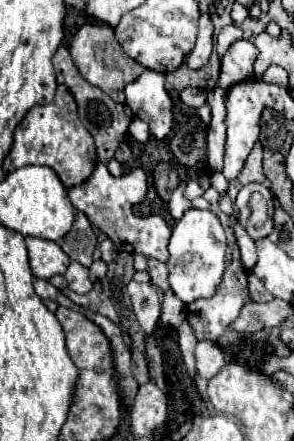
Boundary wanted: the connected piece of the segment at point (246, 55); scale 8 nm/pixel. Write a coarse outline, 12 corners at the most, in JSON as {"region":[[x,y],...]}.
{"region":[[236,40],[222,58],[218,86],[254,76],[252,40]]}

